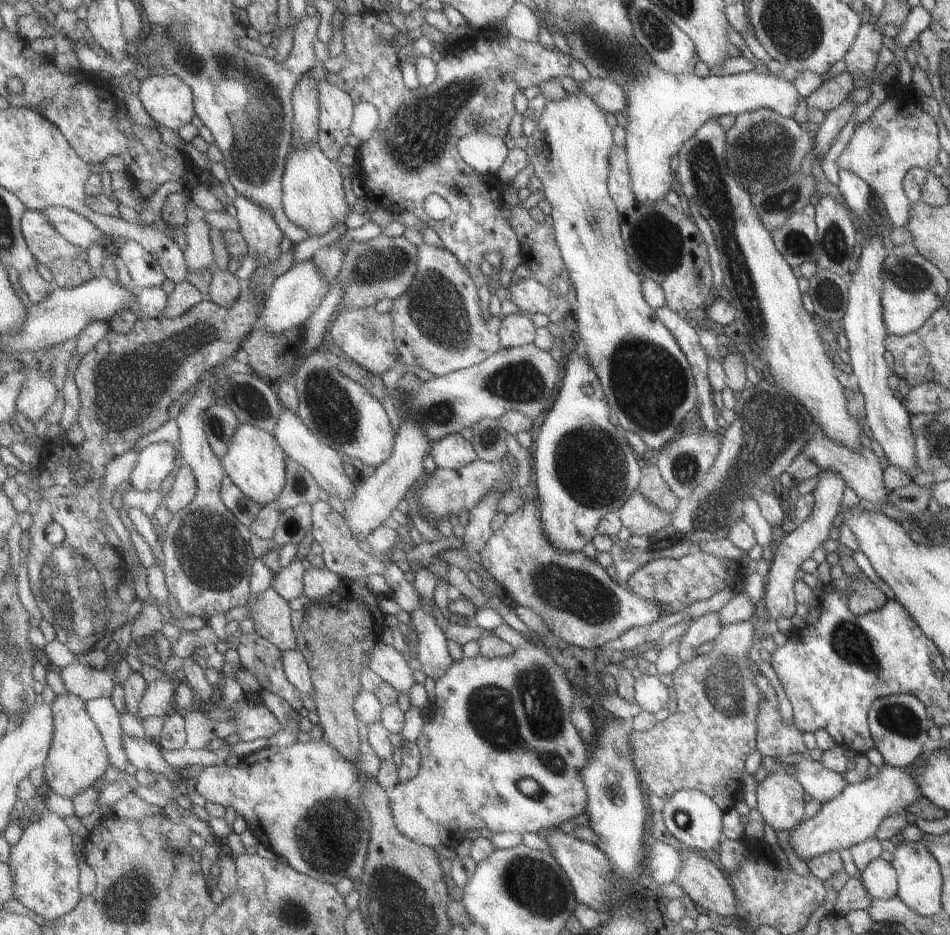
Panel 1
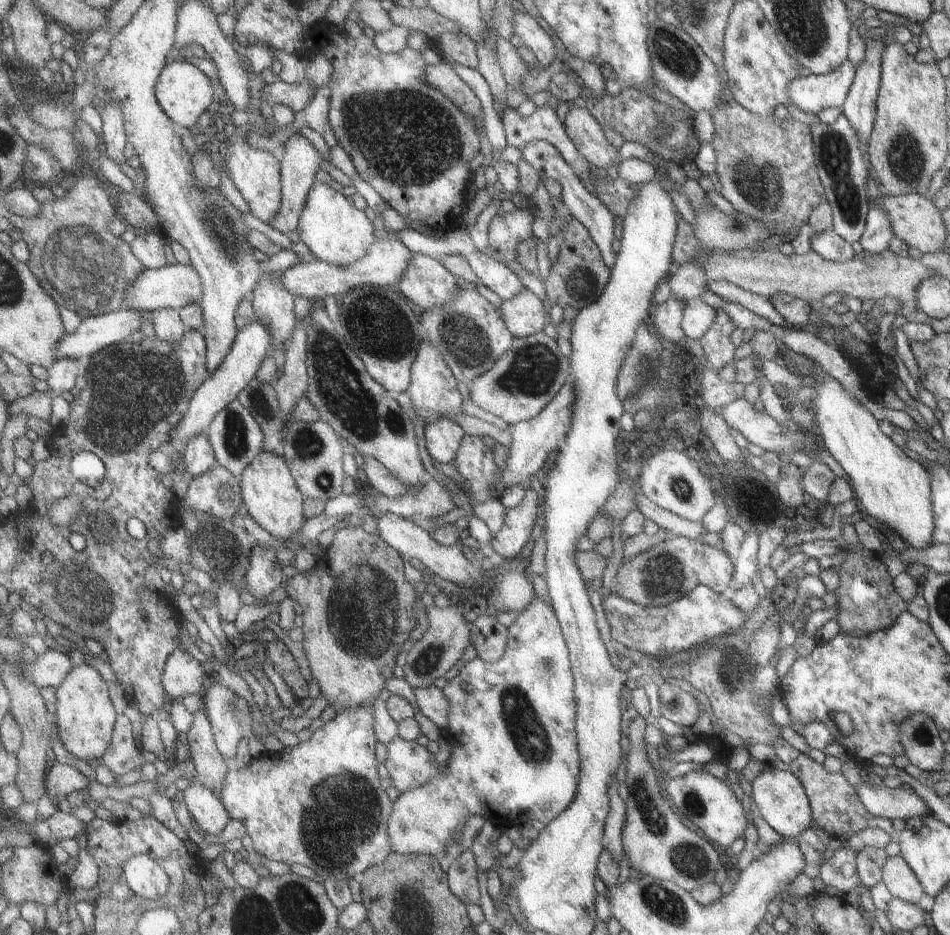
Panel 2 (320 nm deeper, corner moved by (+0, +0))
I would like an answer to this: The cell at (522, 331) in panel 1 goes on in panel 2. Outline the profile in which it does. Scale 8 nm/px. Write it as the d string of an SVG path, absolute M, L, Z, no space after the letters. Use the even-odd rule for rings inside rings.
M528 283L500 306L507 332L511 336L525 337L542 331L547 324L547 313L544 304L531 292Z

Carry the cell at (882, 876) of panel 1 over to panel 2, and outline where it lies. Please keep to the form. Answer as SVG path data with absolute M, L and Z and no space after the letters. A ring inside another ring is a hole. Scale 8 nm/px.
M899 855L888 857L881 868L880 882L887 888L892 899L917 904L923 890Z

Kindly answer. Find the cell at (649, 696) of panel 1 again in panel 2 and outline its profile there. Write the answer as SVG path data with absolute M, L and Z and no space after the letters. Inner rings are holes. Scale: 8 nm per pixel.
M662 683L657 690L659 699L659 714L662 719L677 725L691 727L697 716L697 701L690 693L680 688Z

